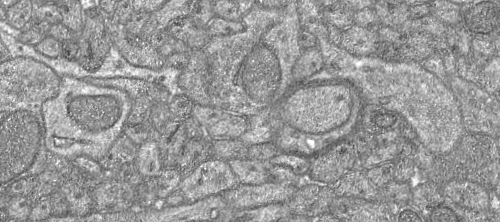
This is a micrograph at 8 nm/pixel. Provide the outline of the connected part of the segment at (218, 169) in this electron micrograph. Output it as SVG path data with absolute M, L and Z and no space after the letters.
M211 157L182 177L179 190L184 203L194 203L211 195L223 194L238 184L228 162Z

